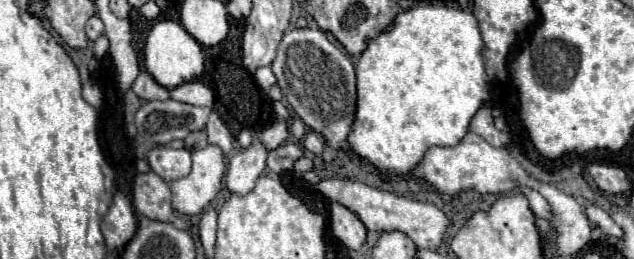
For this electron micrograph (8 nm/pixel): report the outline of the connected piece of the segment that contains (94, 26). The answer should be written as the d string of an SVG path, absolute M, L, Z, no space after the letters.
M90 16L90 20L86 22L86 34L88 38L94 42L102 36L102 30L104 30L104 22L100 20L100 16Z

